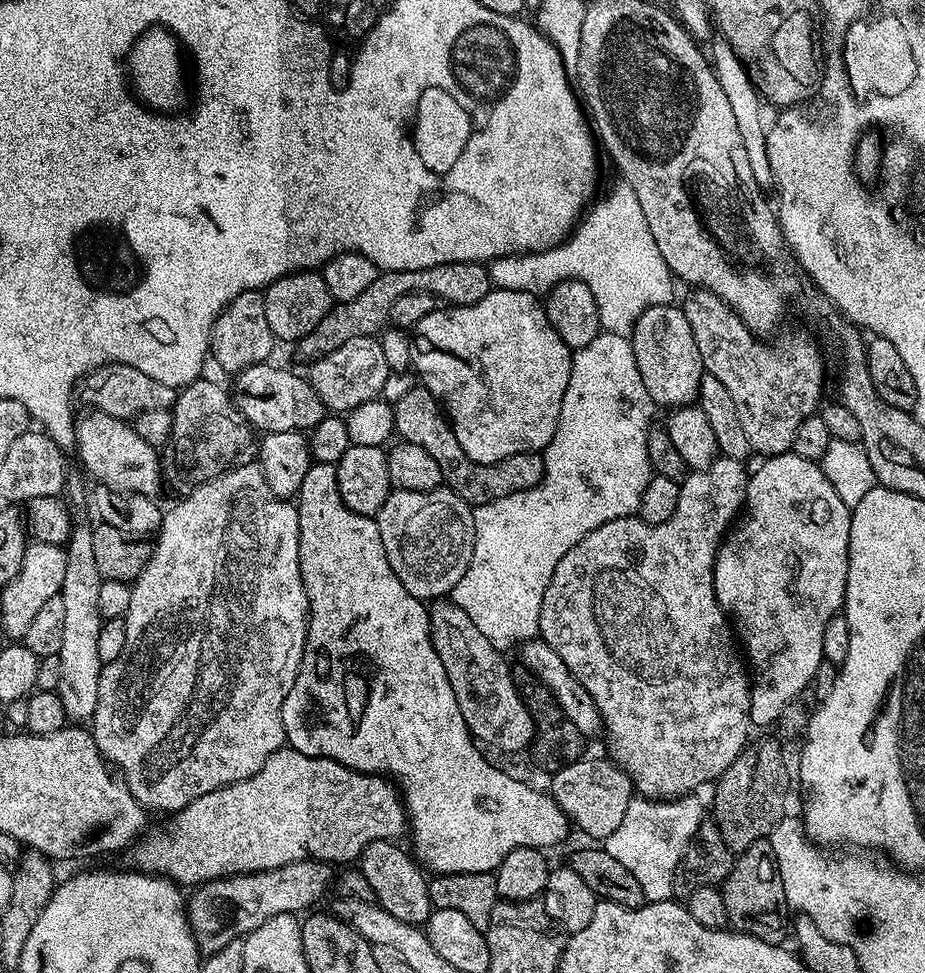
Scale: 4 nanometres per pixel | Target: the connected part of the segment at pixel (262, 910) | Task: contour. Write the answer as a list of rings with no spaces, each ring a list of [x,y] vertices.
[[[303,860],[302,862],[294,862],[293,864],[287,864],[286,866],[282,866],[281,868],[274,868],[270,872],[253,872],[251,874],[232,874],[227,878],[221,878],[219,880],[210,880],[207,881],[199,887],[195,889],[196,892],[193,896],[190,896],[190,899],[187,901],[186,907],[188,910],[188,920],[192,924],[192,933],[196,935],[196,945],[200,947],[201,953],[211,954],[213,952],[217,952],[218,950],[222,950],[222,946],[226,946],[226,942],[230,942],[231,940],[239,940],[248,935],[248,933],[253,932],[254,930],[258,930],[258,926],[262,926],[269,920],[270,918],[274,918],[275,916],[286,916],[289,914],[301,914],[300,912],[307,913],[309,910],[307,908],[312,908],[316,903],[319,902],[320,899],[323,898],[324,895],[328,892],[328,887],[330,889],[334,884],[334,875],[332,876],[332,871],[334,871],[333,865],[326,860]]]

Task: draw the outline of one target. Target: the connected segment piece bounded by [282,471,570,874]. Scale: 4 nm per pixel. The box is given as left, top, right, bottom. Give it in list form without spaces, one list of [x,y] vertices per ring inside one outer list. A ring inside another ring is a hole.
[[[310,471],[302,478],[302,486],[298,493],[298,526],[300,527],[300,569],[302,582],[308,595],[308,641],[304,643],[304,657],[300,659],[300,673],[286,698],[282,702],[282,726],[287,747],[298,750],[307,756],[324,756],[327,760],[336,760],[342,766],[352,768],[355,772],[371,772],[387,774],[396,779],[402,787],[402,799],[408,813],[410,836],[416,843],[415,855],[422,861],[429,873],[454,874],[455,872],[491,872],[495,873],[500,863],[512,850],[519,848],[539,848],[549,850],[560,844],[568,836],[570,819],[560,808],[558,802],[547,791],[539,792],[512,776],[507,776],[500,768],[495,768],[478,749],[474,737],[468,731],[462,718],[462,710],[458,710],[458,698],[454,698],[454,690],[450,686],[450,678],[446,678],[446,666],[442,666],[442,658],[438,658],[438,650],[432,641],[432,618],[425,601],[414,598],[406,586],[394,574],[390,566],[390,558],[386,558],[386,546],[382,546],[382,534],[378,534],[375,519],[363,516],[350,510],[340,497],[338,482],[335,478],[316,480],[317,473]]]

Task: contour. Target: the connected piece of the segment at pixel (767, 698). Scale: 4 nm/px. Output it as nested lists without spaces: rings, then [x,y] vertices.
[[[787,451],[780,456],[770,456],[759,461],[760,469],[754,471],[748,478],[748,489],[744,495],[742,505],[742,519],[725,535],[721,545],[716,550],[716,561],[714,562],[714,590],[720,607],[725,613],[730,614],[733,621],[740,623],[738,636],[748,643],[748,656],[751,671],[754,673],[752,685],[752,701],[750,702],[750,718],[752,724],[775,725],[776,720],[782,714],[782,706],[790,703],[801,690],[809,687],[816,679],[818,666],[824,661],[824,651],[822,650],[822,634],[826,634],[826,626],[844,607],[844,595],[846,594],[846,578],[848,577],[848,543],[850,542],[850,522],[852,514],[838,498],[838,493],[820,469],[819,463],[815,460],[807,460],[798,455],[797,452]]]

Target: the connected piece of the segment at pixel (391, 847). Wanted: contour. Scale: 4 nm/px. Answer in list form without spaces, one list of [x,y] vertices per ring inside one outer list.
[[[379,840],[366,846],[358,861],[358,871],[370,884],[375,902],[383,907],[387,914],[392,914],[404,923],[424,926],[434,911],[428,893],[429,877],[425,869],[411,855],[408,857],[400,846],[399,843],[388,840]]]

